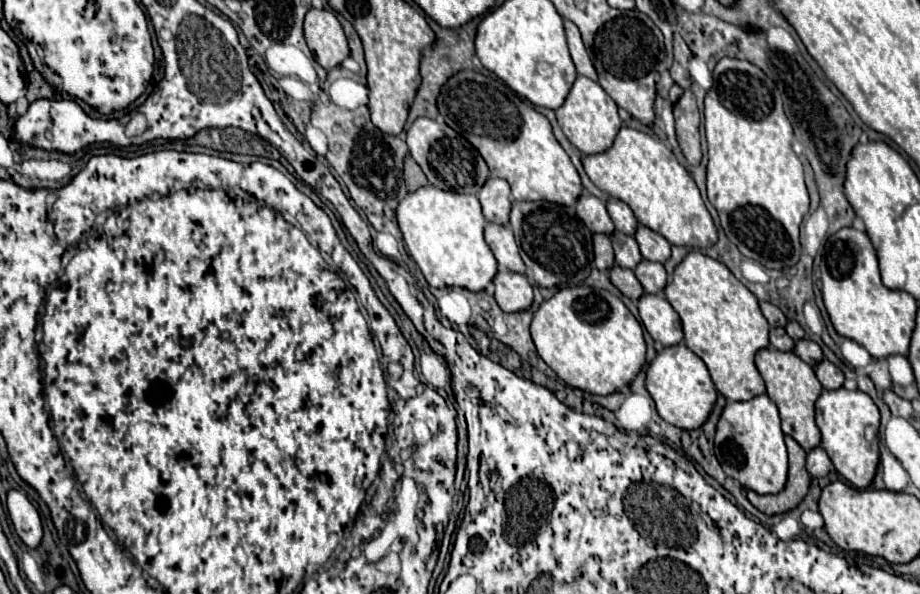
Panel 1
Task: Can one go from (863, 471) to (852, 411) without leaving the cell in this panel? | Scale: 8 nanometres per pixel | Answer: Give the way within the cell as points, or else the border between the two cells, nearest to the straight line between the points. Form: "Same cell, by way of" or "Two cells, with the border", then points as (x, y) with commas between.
Same cell, by way of (855, 441)

